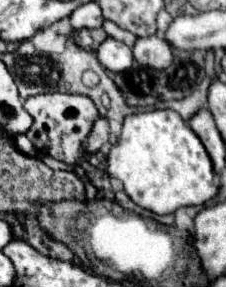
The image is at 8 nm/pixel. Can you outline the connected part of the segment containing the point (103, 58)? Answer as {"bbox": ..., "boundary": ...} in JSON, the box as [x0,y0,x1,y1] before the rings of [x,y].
{"bbox":[96,38,132,72],"boundary":[[[106,38],[96,52],[98,52],[98,62],[106,70],[126,72],[132,66],[132,50],[124,42],[120,42],[120,40]]]}

